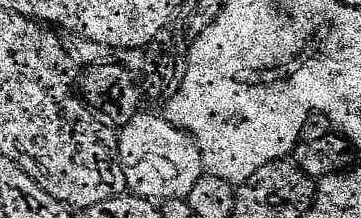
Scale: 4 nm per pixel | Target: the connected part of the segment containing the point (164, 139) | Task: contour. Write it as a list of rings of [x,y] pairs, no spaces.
[[[139,113],[130,123],[121,128],[116,146],[116,158],[120,164],[120,175],[128,188],[129,194],[138,195],[141,199],[165,201],[167,199],[186,199],[192,193],[192,185],[204,174],[201,151],[193,136],[174,127],[165,117],[158,119],[154,115]]]

